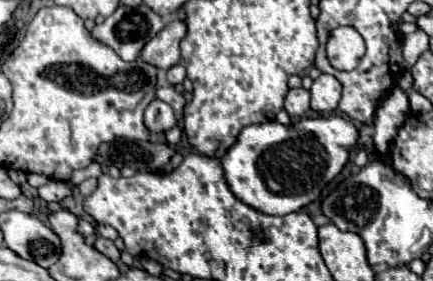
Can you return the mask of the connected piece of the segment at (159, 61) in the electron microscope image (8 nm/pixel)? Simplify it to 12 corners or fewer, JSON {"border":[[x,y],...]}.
{"border":[[170,22],[140,52],[168,70],[180,62],[184,22]]}

